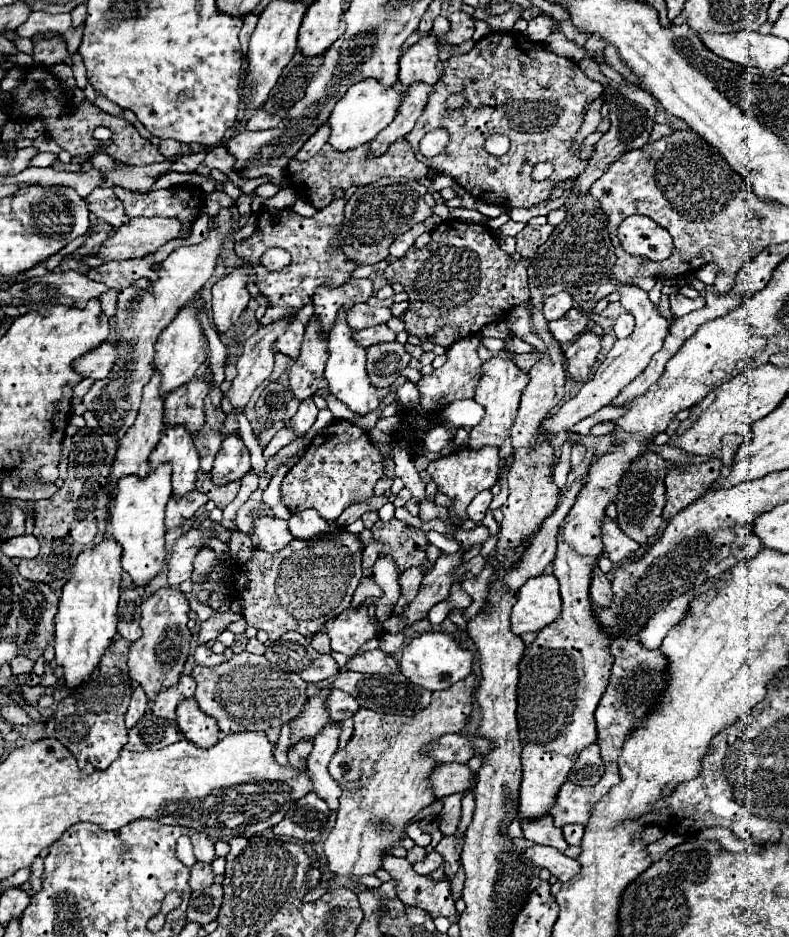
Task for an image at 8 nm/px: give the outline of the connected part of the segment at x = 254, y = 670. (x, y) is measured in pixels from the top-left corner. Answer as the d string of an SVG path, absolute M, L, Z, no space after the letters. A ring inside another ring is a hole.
M251 652L233 654L229 662L223 662L213 668L195 666L191 676L197 682L195 698L201 710L217 718L219 730L223 730L225 734L265 730L269 738L277 742L281 724L293 720L307 702L305 682L297 674L279 670L279 666L273 666L265 656L257 656Z

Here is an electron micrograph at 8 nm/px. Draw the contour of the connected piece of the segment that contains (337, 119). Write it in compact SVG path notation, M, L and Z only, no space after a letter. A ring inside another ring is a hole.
M365 78L365 80L357 82L335 104L335 108L329 116L329 124L331 124L329 144L335 150L343 152L343 150L357 148L365 142L371 142L385 126L389 126L393 122L403 98L405 98L405 90L401 90L399 82L395 82L393 86L385 86L383 82L377 82L375 78Z

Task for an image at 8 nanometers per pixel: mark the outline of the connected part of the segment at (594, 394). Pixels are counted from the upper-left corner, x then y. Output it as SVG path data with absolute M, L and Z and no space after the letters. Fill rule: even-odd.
M615 276L609 278L611 284L617 286L617 292L621 296L621 306L627 308L633 316L635 316L635 330L631 332L629 338L625 340L617 340L613 344L613 348L609 350L607 358L599 364L597 372L581 386L581 390L567 402L563 402L563 406L555 412L555 414L549 414L547 418L543 418L541 422L541 430L539 434L535 436L535 442L539 444L541 440L553 440L559 432L565 432L569 430L571 426L575 426L579 420L595 414L597 410L601 410L603 406L611 404L611 400L637 376L641 374L641 370L645 370L645 366L651 362L653 354L661 350L663 346L663 340L665 340L665 334L669 332L669 326L671 326L671 318L665 318L661 312L659 312L659 306L653 304L649 300L648 293L645 290L639 290L635 286L627 286L627 284L621 284Z

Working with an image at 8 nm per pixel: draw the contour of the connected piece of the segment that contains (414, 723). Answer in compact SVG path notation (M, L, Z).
M469 674L465 680L455 682L451 688L433 692L431 704L425 710L421 710L419 714L415 714L415 716L407 718L407 716L379 714L379 712L371 712L367 708L359 708L353 714L355 732L353 732L351 740L329 762L329 772L333 774L333 778L339 784L343 784L345 780L361 780L361 788L357 792L349 794L349 796L347 796L347 792L341 794L341 798L339 798L341 808L337 812L337 822L335 822L335 826L333 826L329 838L325 840L325 846L323 846L325 856L327 856L327 866L329 866L329 870L333 874L337 874L337 876L375 874L381 868L383 854L403 840L407 824L425 806L429 806L435 800L433 794L429 794L427 776L429 776L429 770L433 770L433 766L437 766L437 764L433 764L433 760L423 756L419 750L421 750L423 744L433 742L441 734L459 732L467 724L467 716L471 712L473 690L475 690L475 676Z

